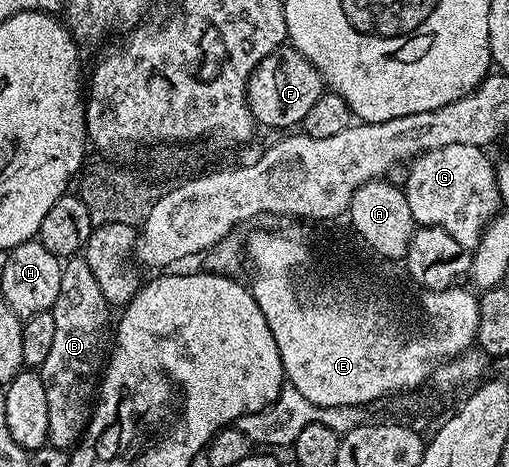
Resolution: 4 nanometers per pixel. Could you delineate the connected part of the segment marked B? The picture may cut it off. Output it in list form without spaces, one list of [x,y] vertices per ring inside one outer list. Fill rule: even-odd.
[[[75,255],[63,264],[60,295],[52,310],[56,319],[52,351],[48,359],[44,359],[40,370],[44,392],[48,395],[48,442],[56,448],[73,450],[86,434],[90,417],[94,414],[100,378],[106,367],[108,350],[112,345],[112,317],[110,321],[110,305],[106,302],[106,293],[107,290],[96,279],[96,275],[92,275],[92,267],[88,267],[85,256]]]

